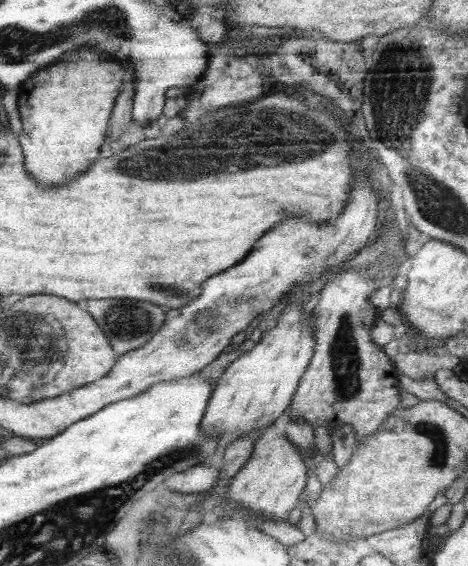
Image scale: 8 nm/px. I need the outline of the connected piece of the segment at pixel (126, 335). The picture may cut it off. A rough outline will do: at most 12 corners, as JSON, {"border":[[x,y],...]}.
{"border":[[136,299],[87,300],[118,356],[145,347],[169,310]]}

